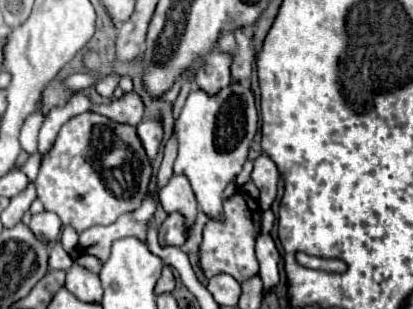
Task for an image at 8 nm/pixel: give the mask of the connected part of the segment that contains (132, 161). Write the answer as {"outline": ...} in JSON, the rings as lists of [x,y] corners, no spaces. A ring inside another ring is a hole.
{"outline":[[[86,112],[68,120],[54,142],[54,146],[42,156],[40,172],[36,178],[36,194],[44,204],[44,210],[58,214],[64,226],[72,226],[78,234],[96,224],[112,224],[118,216],[136,210],[142,204],[142,198],[148,194],[148,182],[152,176],[152,166],[142,150],[136,128],[128,124],[112,122],[100,114]]]}

